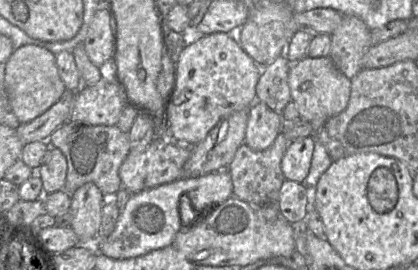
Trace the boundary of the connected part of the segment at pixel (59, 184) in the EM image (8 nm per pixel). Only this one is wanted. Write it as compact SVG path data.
M49 146L36 173L42 181L44 195L63 190L67 176L65 156L58 148Z

